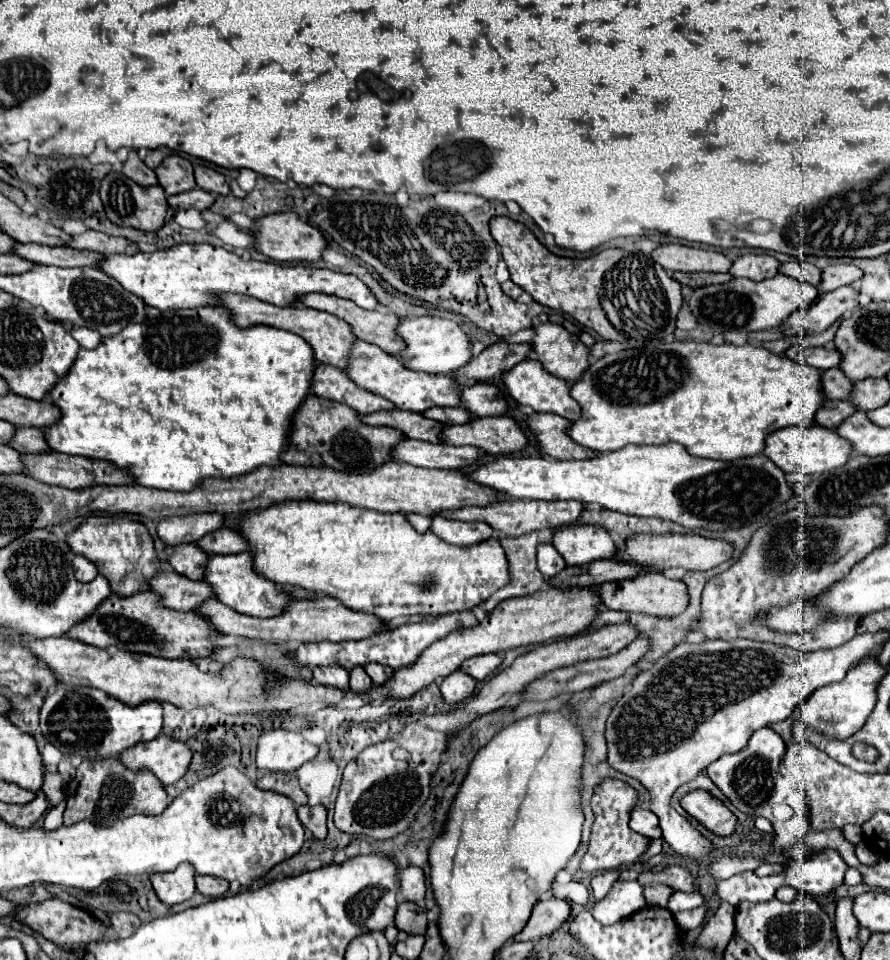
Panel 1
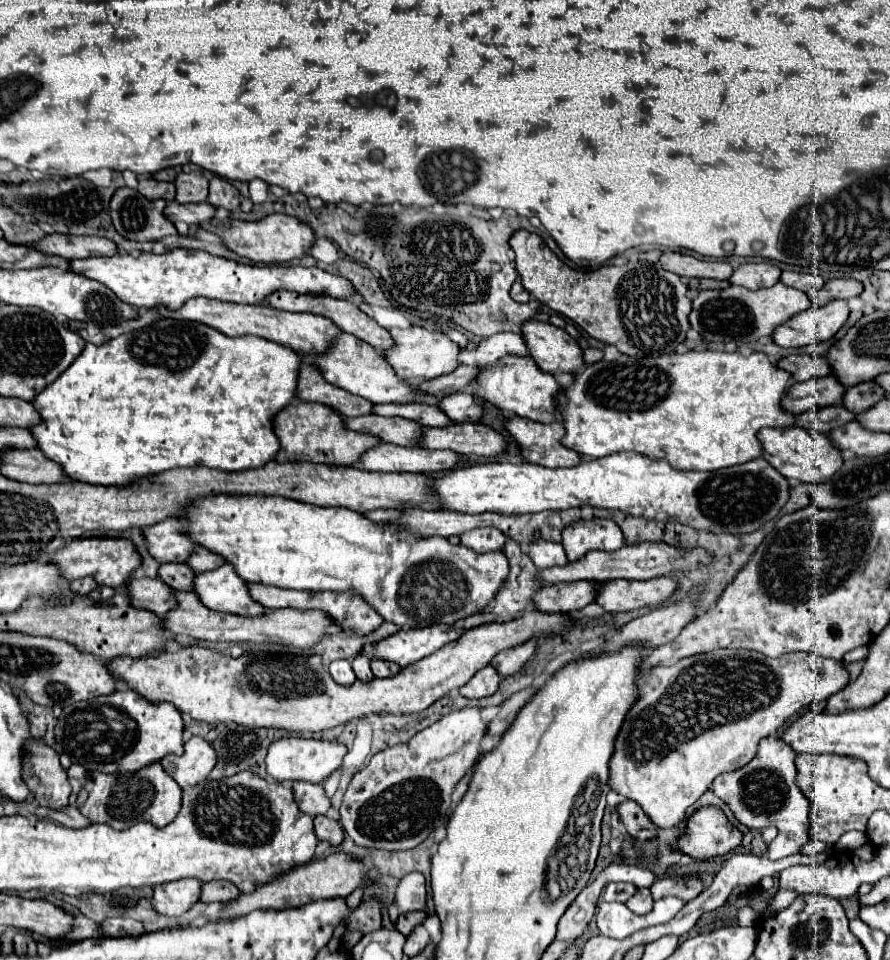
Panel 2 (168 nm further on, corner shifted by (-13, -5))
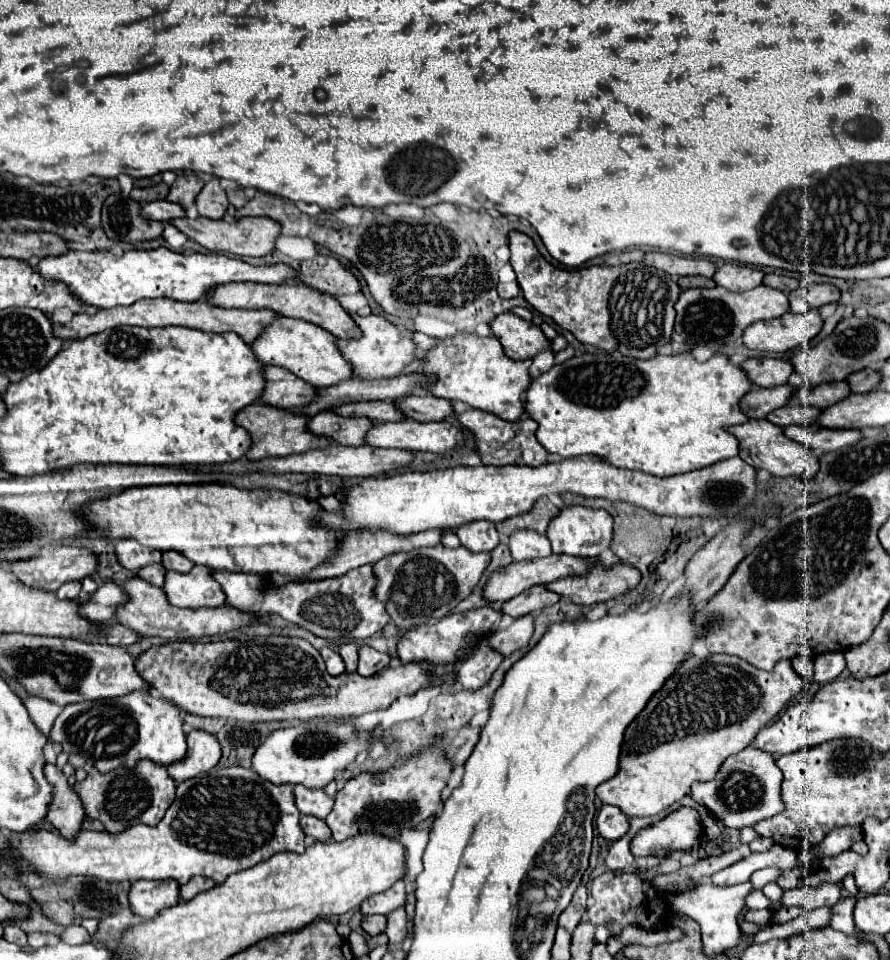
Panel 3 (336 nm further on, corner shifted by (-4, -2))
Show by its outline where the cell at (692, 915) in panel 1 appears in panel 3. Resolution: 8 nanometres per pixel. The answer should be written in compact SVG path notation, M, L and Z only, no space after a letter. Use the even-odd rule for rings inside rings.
M756 910L756 912L746 912L746 920L754 922L758 926L768 926L774 920L774 914L770 910Z

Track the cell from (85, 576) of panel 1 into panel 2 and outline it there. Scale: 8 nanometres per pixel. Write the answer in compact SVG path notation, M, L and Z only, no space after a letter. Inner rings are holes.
M83 577L83 579L77 579L77 581L71 581L71 585L73 585L73 591L79 593L79 595L87 595L93 589L97 589L97 583L93 581L93 577Z

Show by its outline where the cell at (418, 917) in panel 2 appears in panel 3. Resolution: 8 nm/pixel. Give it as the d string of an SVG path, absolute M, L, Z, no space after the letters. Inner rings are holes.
M380 914L378 916L364 916L362 918L362 928L370 936L378 936L386 928L386 916L380 916Z

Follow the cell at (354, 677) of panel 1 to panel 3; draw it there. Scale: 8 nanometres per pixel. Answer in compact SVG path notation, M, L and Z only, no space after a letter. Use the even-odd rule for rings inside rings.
M348 642L348 644L342 644L338 648L338 654L342 656L344 664L346 664L346 670L348 672L356 672L356 666L358 666L358 646L354 642Z

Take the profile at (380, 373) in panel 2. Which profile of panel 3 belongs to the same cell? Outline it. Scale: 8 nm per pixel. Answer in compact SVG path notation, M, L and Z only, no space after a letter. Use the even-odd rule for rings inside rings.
M276 318L272 324L268 324L262 330L256 342L250 344L250 350L256 354L256 360L262 364L286 368L304 382L310 382L314 388L326 388L352 378L350 364L342 358L342 354L334 344L336 338L330 332L320 330L318 326L294 318Z

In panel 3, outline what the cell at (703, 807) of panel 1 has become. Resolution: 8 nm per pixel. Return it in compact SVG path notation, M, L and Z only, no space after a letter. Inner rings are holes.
M694 808L670 812L654 826L642 828L630 842L634 856L666 856L674 850L690 850L700 844L702 826Z

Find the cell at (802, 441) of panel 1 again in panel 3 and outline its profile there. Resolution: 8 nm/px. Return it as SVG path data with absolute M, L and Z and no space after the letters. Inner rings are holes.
M748 420L744 424L736 424L726 430L732 432L732 436L736 436L740 444L738 456L752 468L764 468L772 476L802 476L802 478L812 478L818 472L818 458L806 446L800 446L794 440L786 438L780 432L780 428L768 420Z

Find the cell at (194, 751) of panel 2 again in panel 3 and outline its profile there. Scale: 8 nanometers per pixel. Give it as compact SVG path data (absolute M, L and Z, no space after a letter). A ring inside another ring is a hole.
M192 730L188 734L188 752L186 756L168 766L168 774L176 780L188 780L194 778L200 772L208 772L212 770L222 758L222 750L220 750L220 742L216 740L214 734L208 734L204 730Z

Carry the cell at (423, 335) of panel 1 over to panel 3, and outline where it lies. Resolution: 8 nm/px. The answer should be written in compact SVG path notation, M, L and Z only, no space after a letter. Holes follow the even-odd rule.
M348 312L352 316L352 320L358 324L358 328L362 330L362 336L358 340L338 340L336 346L338 350L344 354L344 360L352 366L354 376L364 378L364 380L376 380L376 378L394 378L400 374L400 370L404 366L408 366L410 362L414 362L414 344L410 338L402 338L398 328L394 324L390 324L386 318L382 316L366 316L360 318L354 312Z

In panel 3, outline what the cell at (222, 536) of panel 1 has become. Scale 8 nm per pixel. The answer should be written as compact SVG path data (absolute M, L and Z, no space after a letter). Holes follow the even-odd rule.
M172 550L162 554L162 566L166 570L176 570L176 572L190 572L194 568L194 564L188 558L184 558L182 554L172 552Z

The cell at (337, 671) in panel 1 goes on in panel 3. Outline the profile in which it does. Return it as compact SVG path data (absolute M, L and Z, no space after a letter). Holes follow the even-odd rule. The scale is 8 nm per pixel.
M324 646L320 652L322 652L322 658L324 658L324 662L326 662L328 674L340 676L340 674L346 670L346 668L344 668L344 662L342 662L342 658L340 658L340 654L338 654L334 648Z

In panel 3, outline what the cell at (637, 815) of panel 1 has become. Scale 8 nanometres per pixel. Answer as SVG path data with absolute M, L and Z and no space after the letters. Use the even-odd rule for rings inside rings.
M602 806L596 816L598 834L606 840L618 840L628 832L628 818L616 806Z

